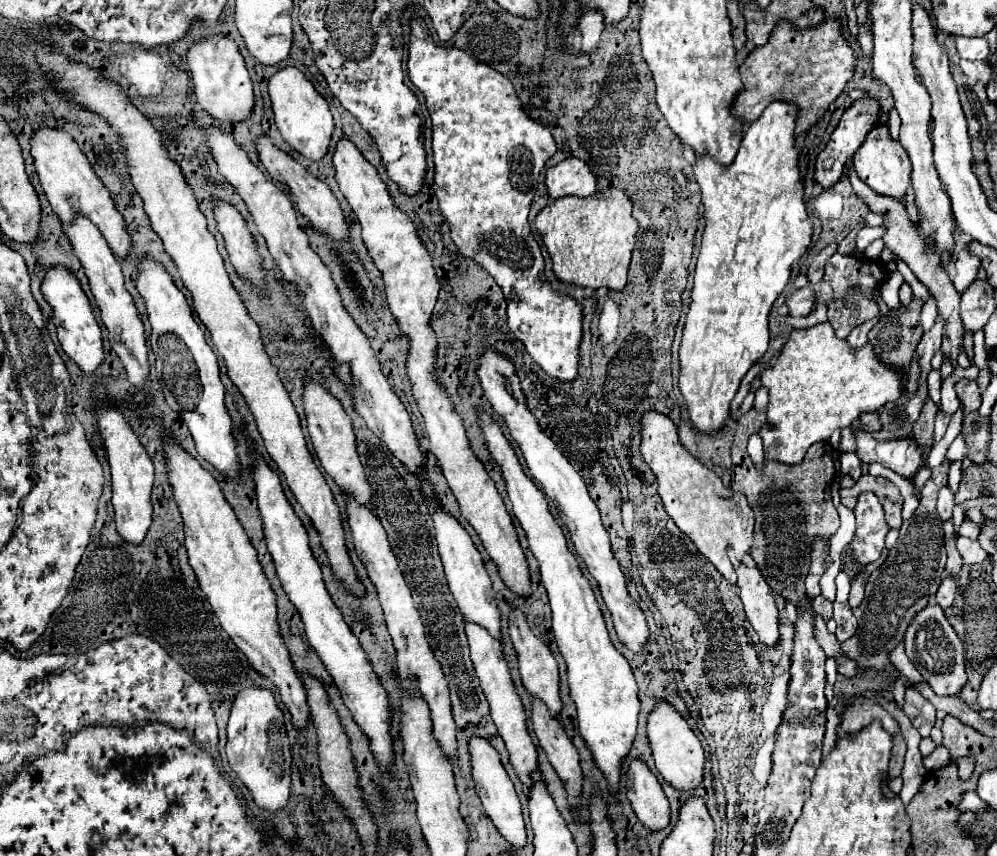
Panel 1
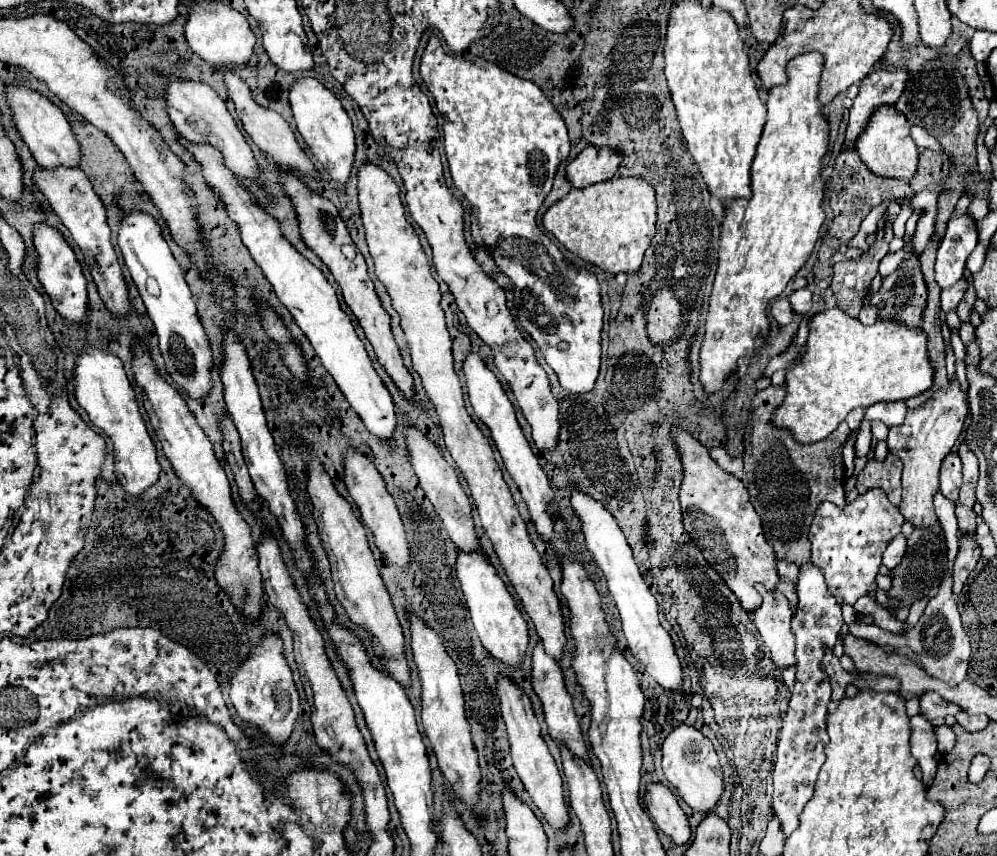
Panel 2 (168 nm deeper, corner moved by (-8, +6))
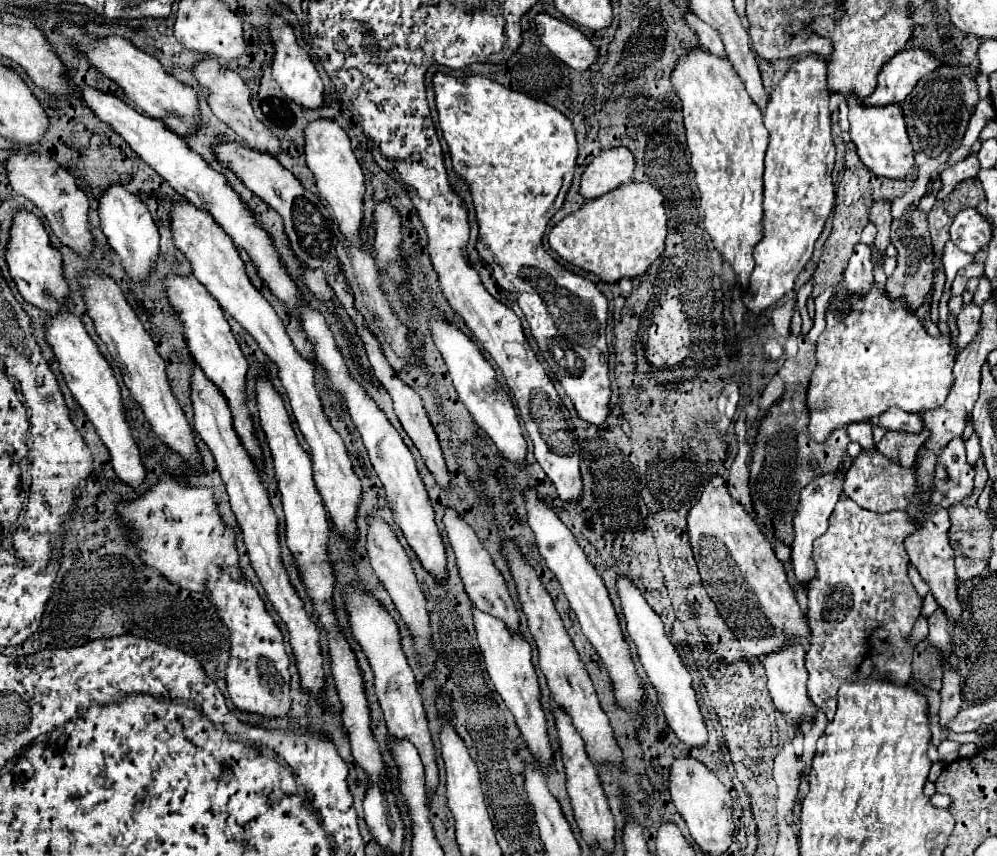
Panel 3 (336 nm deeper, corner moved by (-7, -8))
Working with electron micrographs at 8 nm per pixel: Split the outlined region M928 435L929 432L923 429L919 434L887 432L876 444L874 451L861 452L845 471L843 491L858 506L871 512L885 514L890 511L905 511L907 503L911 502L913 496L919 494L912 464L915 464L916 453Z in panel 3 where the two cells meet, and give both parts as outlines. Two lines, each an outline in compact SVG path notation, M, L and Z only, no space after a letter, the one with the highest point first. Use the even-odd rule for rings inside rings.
M923 429L919 434L887 432L884 438L876 444L876 449L887 459L898 463L899 467L909 468L912 464L915 464L916 453L928 435L929 432Z
M875 449L861 452L845 471L843 491L858 506L871 512L885 514L890 511L905 511L907 503L919 494L919 486L915 485L913 467L901 468L898 463L887 459Z

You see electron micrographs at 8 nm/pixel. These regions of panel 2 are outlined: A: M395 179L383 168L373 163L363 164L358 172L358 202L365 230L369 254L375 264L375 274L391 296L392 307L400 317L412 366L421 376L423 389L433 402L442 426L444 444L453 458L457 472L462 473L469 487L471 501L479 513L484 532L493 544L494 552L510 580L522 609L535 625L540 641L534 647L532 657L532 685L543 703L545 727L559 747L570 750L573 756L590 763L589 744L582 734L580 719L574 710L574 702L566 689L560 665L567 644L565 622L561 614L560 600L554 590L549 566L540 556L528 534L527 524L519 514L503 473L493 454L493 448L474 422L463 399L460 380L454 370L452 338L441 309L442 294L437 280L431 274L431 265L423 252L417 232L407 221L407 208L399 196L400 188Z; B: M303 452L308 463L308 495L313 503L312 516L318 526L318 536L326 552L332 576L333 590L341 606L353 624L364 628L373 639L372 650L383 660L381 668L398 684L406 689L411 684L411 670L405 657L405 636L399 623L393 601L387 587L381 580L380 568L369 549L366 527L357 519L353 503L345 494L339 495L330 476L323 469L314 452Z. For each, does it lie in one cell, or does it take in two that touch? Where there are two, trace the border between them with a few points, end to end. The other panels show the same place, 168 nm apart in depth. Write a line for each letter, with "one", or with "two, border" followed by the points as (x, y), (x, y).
A: two, border (540, 640), (544, 650), (559, 663)
B: one

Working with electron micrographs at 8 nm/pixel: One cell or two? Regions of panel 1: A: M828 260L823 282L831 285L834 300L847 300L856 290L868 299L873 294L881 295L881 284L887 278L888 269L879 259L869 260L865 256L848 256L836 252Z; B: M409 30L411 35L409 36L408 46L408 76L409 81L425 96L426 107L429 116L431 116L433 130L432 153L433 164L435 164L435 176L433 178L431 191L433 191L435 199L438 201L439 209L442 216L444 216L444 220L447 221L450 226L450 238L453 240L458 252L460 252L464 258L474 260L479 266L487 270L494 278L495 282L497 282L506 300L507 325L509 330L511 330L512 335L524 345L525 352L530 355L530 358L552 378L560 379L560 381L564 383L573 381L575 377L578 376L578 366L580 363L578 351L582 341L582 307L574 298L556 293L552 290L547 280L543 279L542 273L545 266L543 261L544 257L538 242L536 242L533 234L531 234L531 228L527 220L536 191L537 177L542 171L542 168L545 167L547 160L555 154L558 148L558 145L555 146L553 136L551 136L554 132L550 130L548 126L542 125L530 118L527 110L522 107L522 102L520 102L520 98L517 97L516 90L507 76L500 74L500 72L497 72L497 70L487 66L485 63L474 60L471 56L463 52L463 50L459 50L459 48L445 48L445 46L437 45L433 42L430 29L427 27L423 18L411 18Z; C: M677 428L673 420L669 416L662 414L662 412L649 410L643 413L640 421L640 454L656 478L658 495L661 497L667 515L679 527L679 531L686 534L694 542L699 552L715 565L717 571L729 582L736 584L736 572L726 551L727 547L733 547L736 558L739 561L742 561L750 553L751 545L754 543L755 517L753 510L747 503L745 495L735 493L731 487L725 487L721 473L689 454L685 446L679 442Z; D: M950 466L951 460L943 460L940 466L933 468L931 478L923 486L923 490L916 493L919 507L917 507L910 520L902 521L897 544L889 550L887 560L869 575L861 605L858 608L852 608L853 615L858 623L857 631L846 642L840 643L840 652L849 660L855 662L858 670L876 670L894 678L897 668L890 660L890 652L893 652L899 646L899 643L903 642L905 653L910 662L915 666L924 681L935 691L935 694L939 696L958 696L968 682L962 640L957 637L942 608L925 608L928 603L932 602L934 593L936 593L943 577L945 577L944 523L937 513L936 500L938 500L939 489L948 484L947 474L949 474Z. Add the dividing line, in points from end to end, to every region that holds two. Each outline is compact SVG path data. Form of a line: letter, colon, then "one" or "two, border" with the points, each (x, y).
A: one
B: one
C: one
D: two, border (924, 608), (908, 624), (903, 634), (903, 641)

